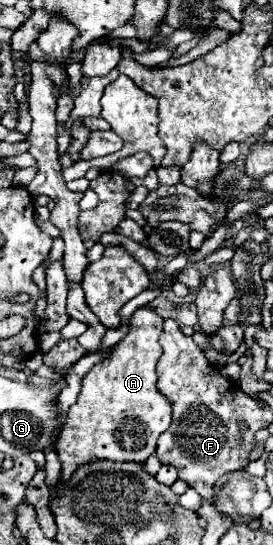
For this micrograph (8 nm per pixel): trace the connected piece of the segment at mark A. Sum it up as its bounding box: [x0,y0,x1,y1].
[55,306,171,476]

